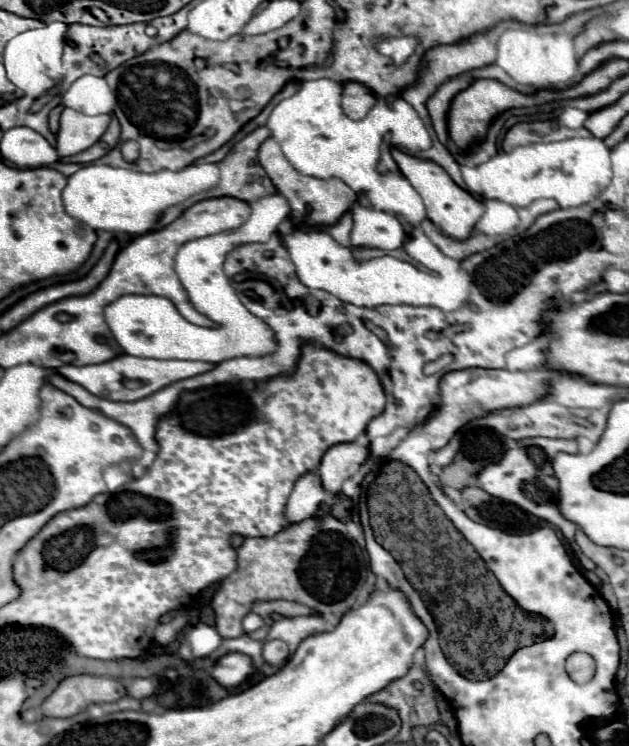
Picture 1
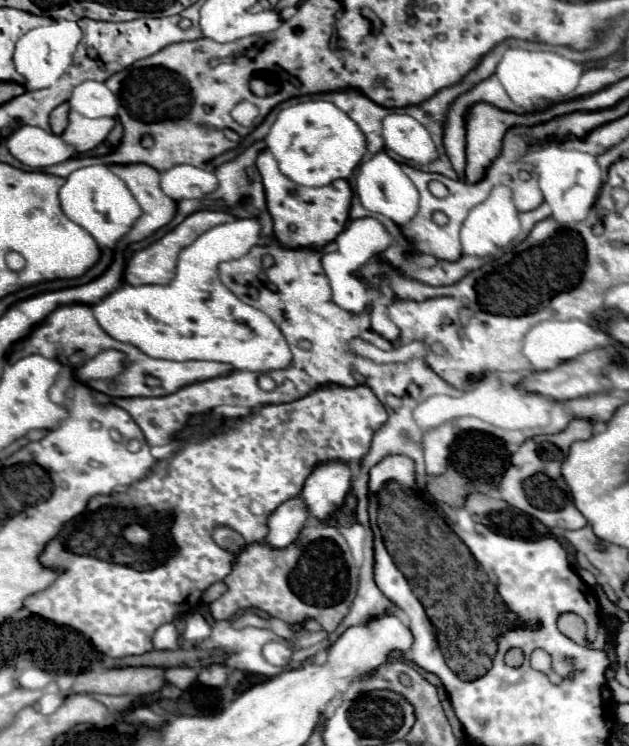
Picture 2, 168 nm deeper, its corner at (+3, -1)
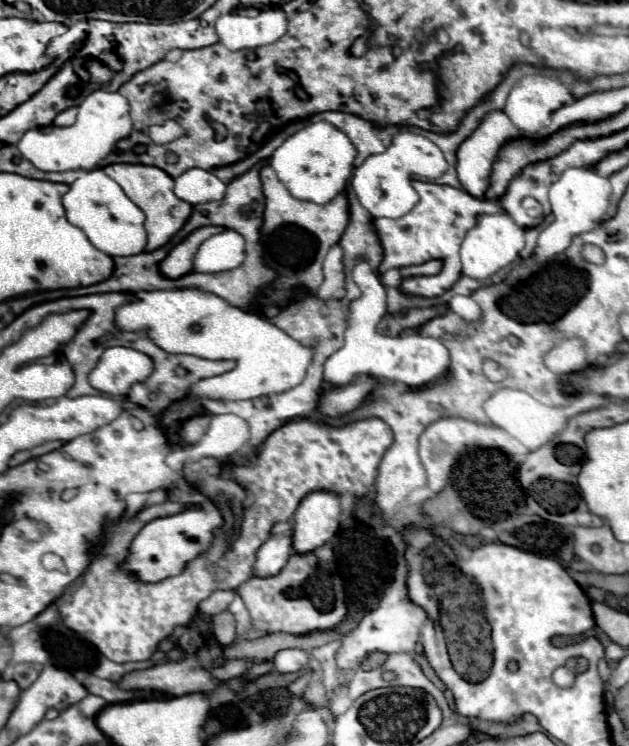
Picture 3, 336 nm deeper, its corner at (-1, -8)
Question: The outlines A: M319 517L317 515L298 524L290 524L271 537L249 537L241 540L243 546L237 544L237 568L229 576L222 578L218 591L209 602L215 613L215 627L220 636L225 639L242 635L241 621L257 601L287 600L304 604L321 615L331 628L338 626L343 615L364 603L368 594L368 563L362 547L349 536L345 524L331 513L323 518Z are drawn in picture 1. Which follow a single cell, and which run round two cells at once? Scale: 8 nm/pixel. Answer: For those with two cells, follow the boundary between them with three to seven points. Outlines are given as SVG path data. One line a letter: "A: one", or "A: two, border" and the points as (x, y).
A: one

